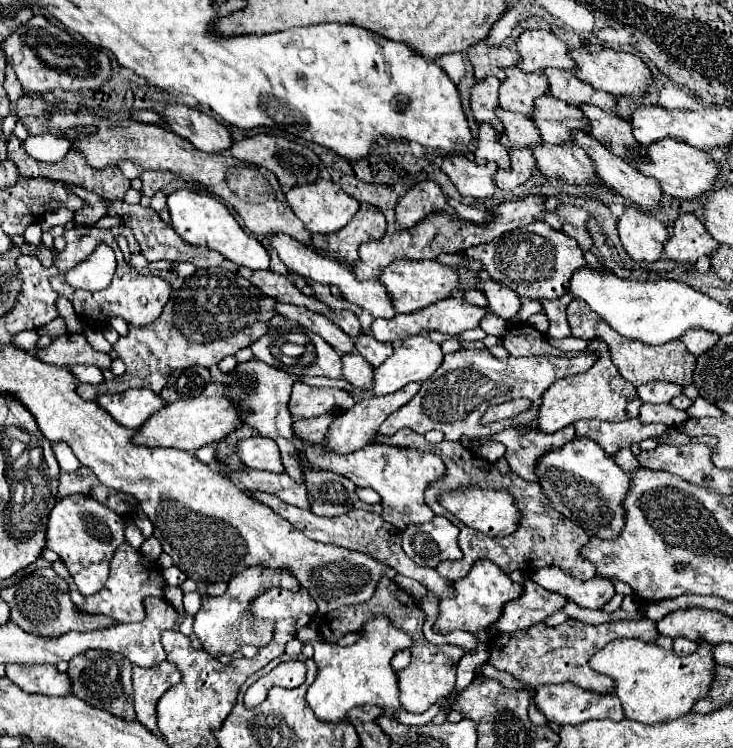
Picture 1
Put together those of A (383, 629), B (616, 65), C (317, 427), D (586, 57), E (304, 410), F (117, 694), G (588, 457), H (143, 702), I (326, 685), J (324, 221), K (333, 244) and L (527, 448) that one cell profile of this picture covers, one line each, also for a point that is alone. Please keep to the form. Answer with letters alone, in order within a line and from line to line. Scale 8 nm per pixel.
A I
B D
C
E
F
G
H
J
K
L

